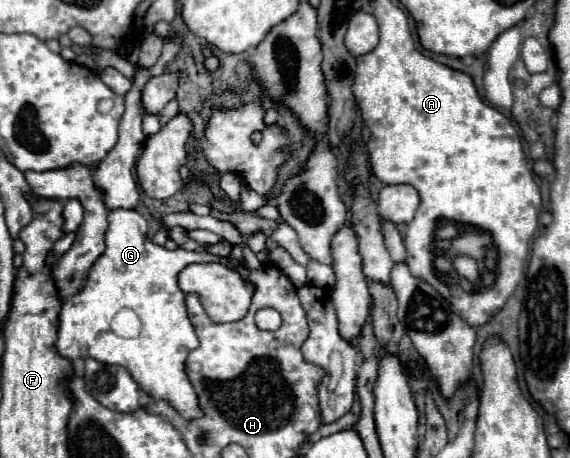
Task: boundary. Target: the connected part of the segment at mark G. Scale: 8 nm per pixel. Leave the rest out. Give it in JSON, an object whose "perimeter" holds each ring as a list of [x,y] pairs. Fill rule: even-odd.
{"perimeter":[[[114,209],[114,211],[110,211],[104,255],[90,269],[90,275],[88,275],[82,291],[78,295],[62,301],[62,307],[60,307],[60,313],[58,313],[56,353],[64,359],[70,359],[70,361],[74,361],[78,357],[94,357],[100,363],[122,365],[142,385],[142,389],[146,393],[150,393],[156,399],[170,401],[170,405],[184,419],[194,419],[194,417],[202,415],[202,409],[200,409],[198,397],[196,397],[196,393],[194,393],[194,389],[188,381],[184,363],[186,363],[188,353],[192,349],[196,349],[198,339],[196,339],[192,323],[188,321],[188,313],[184,309],[184,293],[178,287],[178,273],[190,263],[202,263],[202,259],[206,263],[210,263],[210,261],[226,263],[226,259],[210,255],[210,253],[194,253],[194,251],[186,251],[186,249],[168,251],[160,245],[154,245],[148,239],[146,231],[148,231],[148,223],[138,211],[134,211],[134,209]],[[122,307],[136,311],[136,315],[140,317],[140,321],[142,321],[140,337],[124,339],[124,337],[118,337],[118,335],[112,333],[110,321]]]}

